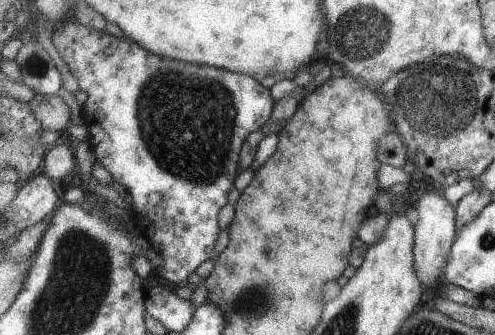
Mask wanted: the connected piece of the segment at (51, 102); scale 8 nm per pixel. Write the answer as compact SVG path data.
M36 94L28 104L32 107L37 119L40 119L44 129L61 133L71 125L71 109L58 94L54 96Z

